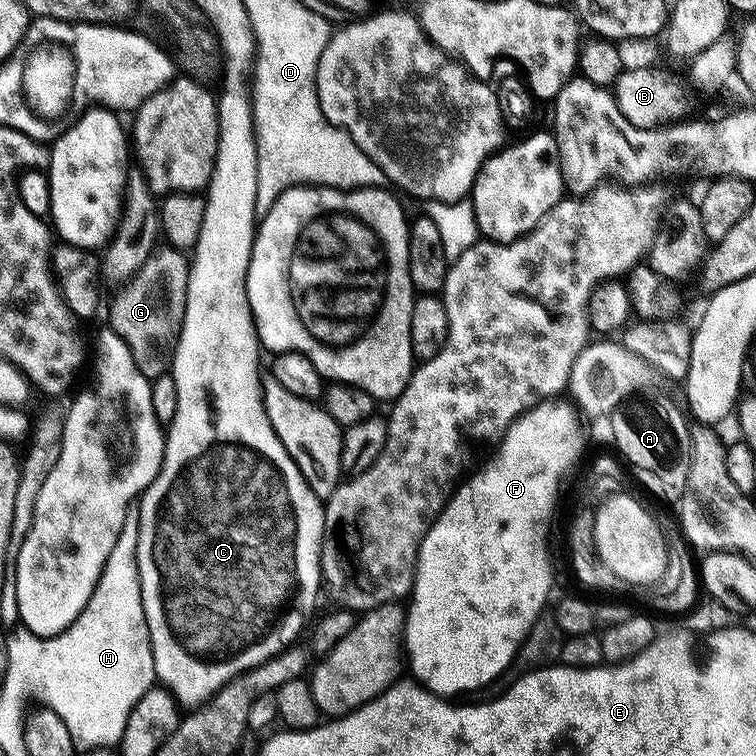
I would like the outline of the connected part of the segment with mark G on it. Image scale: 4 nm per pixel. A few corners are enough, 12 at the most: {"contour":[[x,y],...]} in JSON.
{"contour":[[157,247],[107,323],[151,381],[180,340],[189,267]]}

